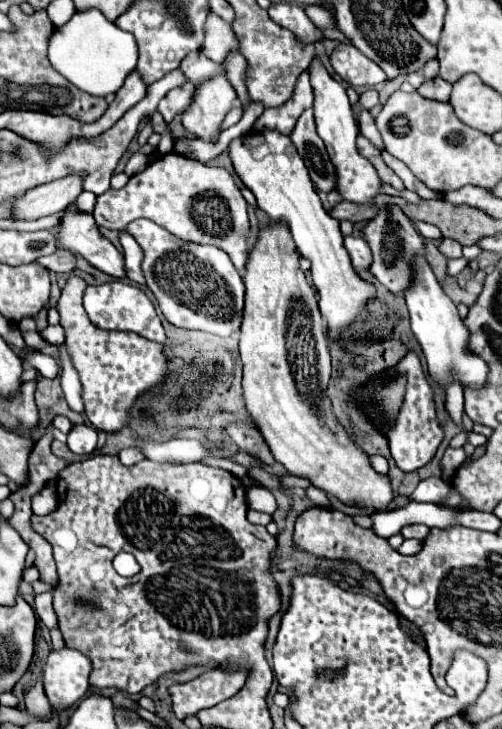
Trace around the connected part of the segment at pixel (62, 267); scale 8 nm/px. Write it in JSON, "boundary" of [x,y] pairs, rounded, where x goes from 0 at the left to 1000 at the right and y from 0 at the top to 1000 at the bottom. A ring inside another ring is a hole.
{"boundary":[[[114,342],[114,347],[78,353],[74,361],[98,372],[110,372],[110,374],[141,374],[149,369],[149,350],[141,344]]]}

